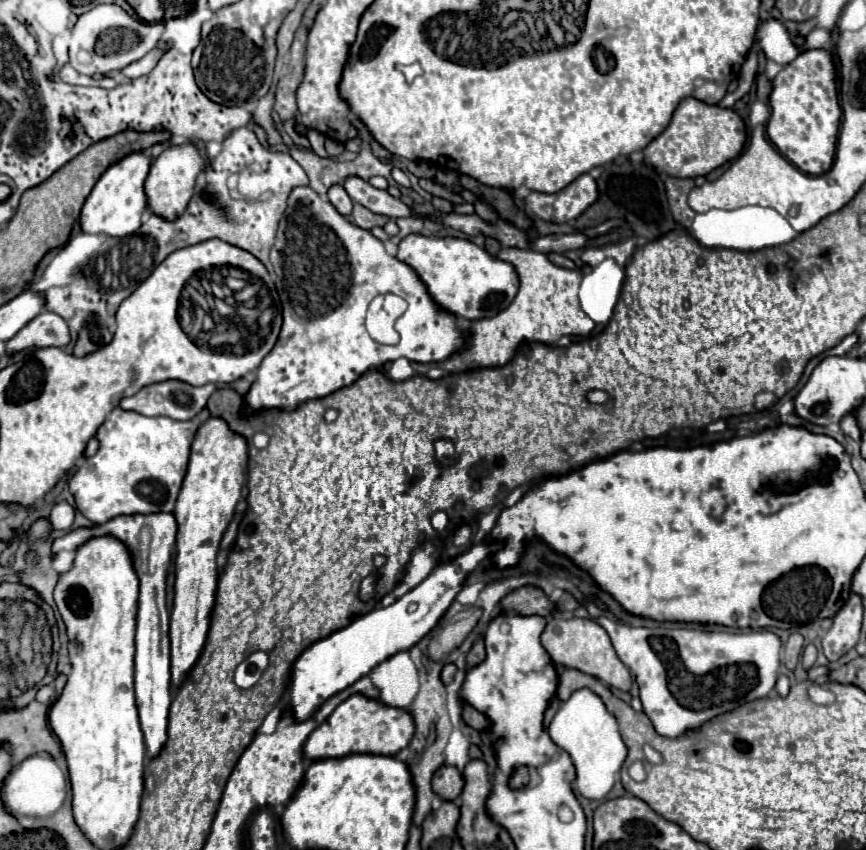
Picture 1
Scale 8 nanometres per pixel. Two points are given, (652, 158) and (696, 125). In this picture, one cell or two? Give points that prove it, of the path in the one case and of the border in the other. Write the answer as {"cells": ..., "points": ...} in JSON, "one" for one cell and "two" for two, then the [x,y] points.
{"cells":"one","points":[[670,131],[683,131]]}

